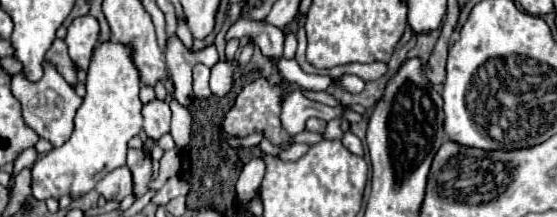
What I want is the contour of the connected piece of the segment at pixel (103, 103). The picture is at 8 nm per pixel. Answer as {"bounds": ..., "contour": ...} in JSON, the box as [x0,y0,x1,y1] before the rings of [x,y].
{"bounds":[31,41,143,199],"contour":[[[105,41],[95,47],[85,81],[87,95],[83,97],[83,105],[75,115],[75,129],[69,141],[39,157],[31,169],[35,199],[59,199],[61,195],[79,197],[91,191],[107,173],[125,165],[127,143],[141,131],[143,121],[139,85],[141,75],[133,63],[131,45]]]}

